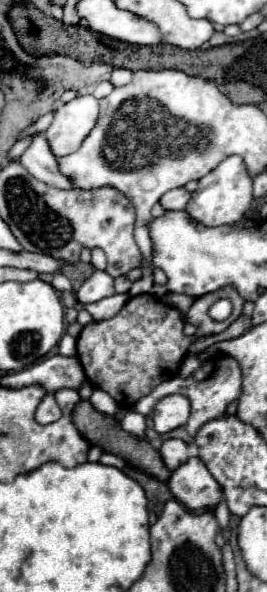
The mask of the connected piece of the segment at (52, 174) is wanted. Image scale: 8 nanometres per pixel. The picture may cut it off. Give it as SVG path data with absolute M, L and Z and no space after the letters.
M43 133L33 135L31 145L21 155L21 163L35 179L39 179L43 183L49 183L49 185L61 187L61 189L71 189L73 187L73 183L69 179L65 179L65 175L61 175L57 171L55 155L51 153L51 147L49 147Z

